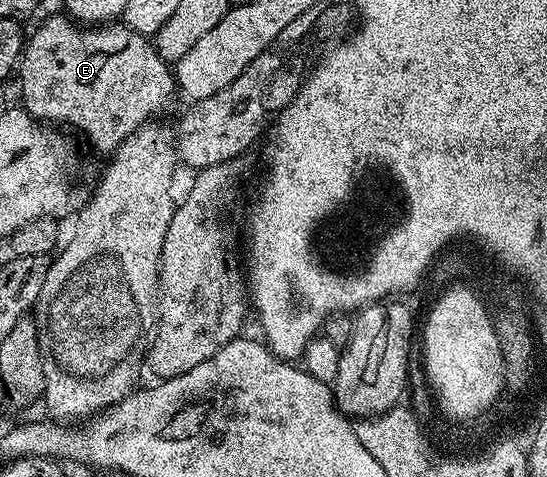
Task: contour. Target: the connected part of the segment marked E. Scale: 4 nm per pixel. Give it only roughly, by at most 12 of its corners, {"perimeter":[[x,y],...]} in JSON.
{"perimeter":[[49,17],[20,104],[112,154],[175,94],[124,23]]}

